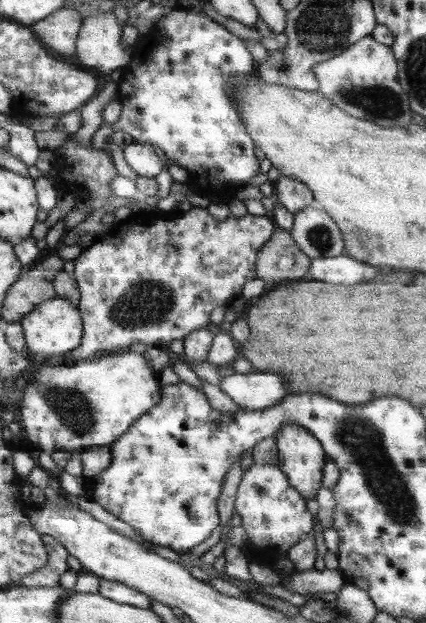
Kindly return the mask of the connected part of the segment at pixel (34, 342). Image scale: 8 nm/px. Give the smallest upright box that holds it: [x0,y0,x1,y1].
[22,296,84,357]

